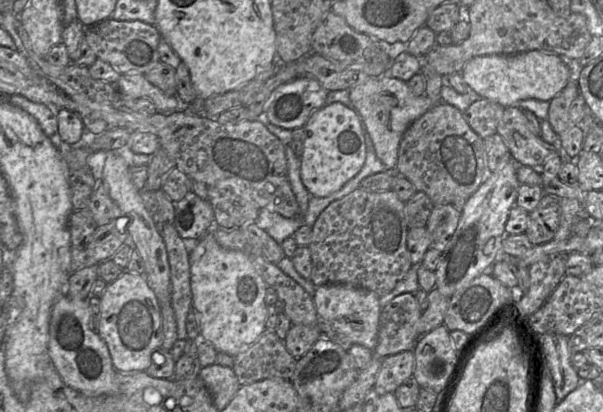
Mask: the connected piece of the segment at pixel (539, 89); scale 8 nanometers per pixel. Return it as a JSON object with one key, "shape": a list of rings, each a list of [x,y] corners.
{"shape":[[[539,50],[475,57],[465,64],[461,75],[482,99],[496,102],[505,108],[528,99],[551,101],[570,81],[567,62],[555,53]]]}

